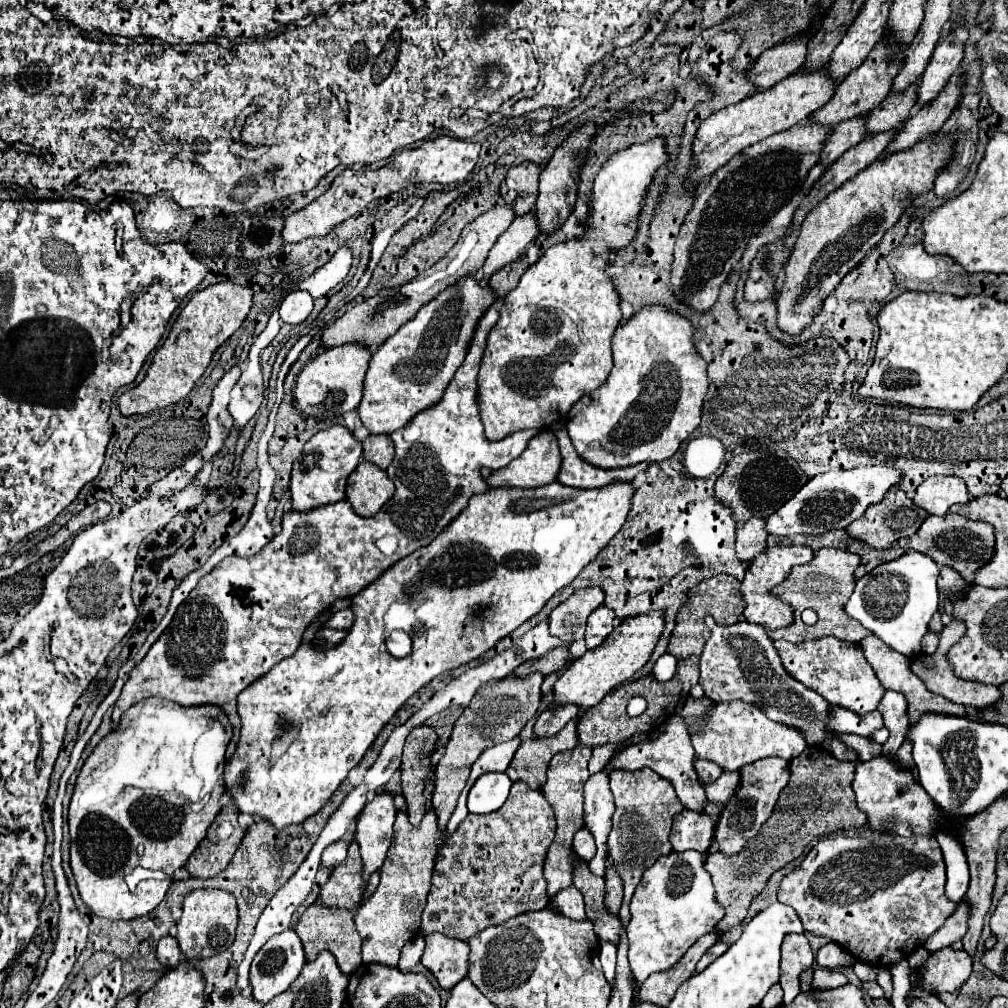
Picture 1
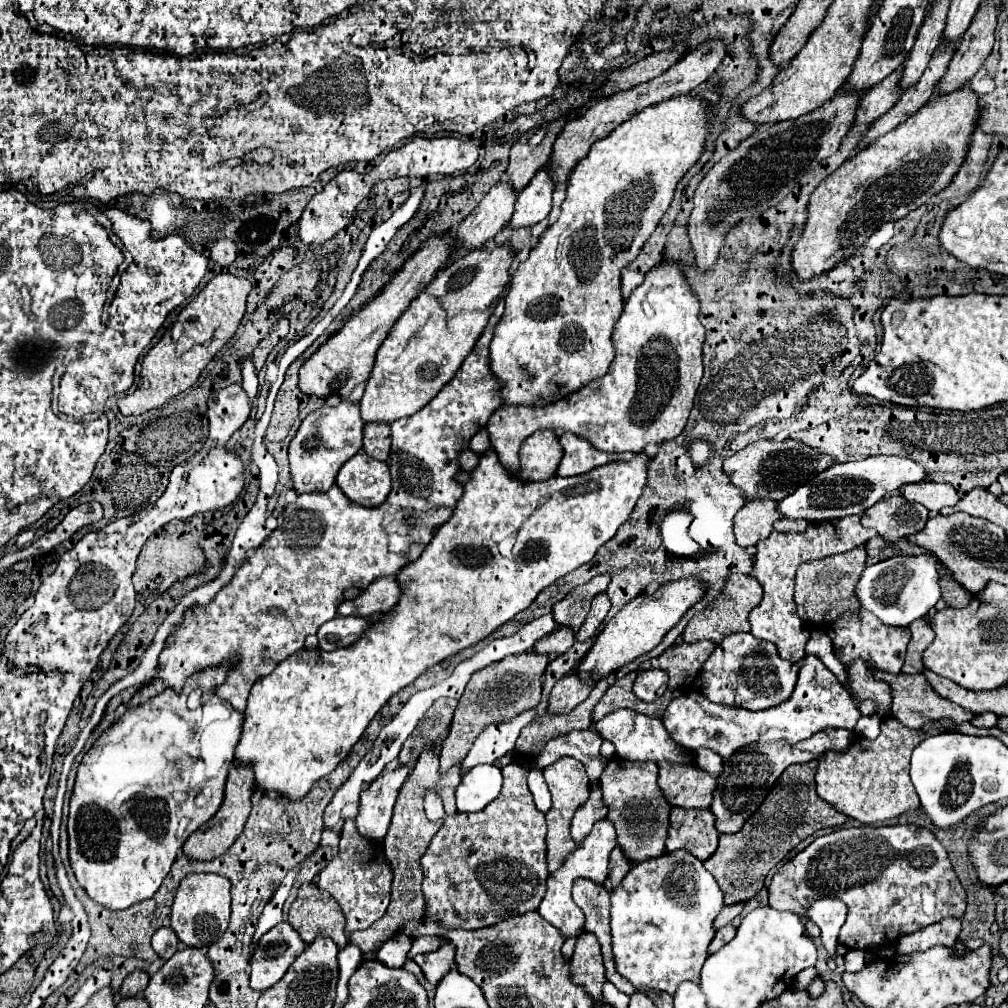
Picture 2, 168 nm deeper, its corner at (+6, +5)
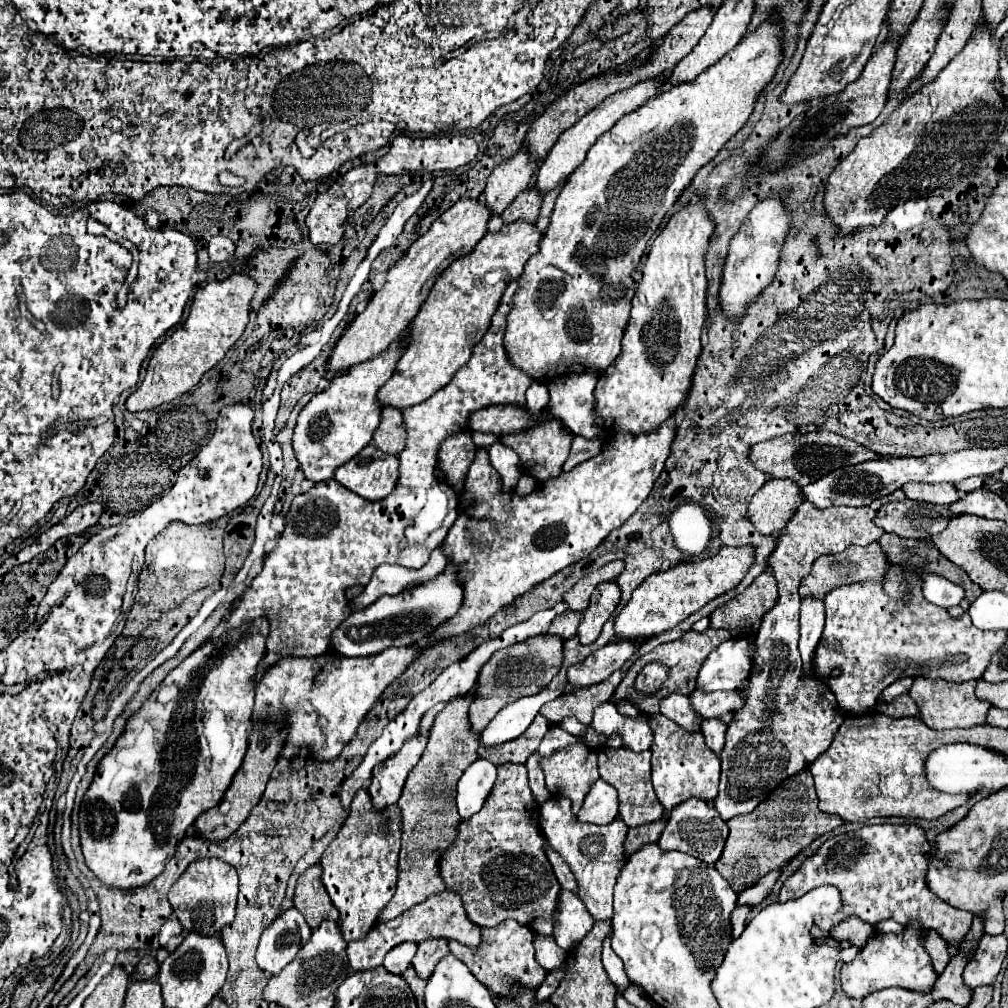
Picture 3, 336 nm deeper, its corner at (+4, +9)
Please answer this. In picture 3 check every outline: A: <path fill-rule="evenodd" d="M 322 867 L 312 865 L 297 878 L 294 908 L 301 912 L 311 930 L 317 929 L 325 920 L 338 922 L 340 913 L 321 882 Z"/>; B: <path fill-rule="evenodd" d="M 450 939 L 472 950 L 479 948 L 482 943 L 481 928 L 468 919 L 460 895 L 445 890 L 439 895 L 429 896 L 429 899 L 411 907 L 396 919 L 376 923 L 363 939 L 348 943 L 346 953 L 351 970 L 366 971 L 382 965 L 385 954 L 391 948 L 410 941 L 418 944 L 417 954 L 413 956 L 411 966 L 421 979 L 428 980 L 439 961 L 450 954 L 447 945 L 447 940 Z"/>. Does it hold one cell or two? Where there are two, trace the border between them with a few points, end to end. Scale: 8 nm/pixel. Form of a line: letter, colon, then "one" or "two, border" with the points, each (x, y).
A: one
B: two, border (446, 940), (443, 937), (431, 937), (422, 940), (418, 944)

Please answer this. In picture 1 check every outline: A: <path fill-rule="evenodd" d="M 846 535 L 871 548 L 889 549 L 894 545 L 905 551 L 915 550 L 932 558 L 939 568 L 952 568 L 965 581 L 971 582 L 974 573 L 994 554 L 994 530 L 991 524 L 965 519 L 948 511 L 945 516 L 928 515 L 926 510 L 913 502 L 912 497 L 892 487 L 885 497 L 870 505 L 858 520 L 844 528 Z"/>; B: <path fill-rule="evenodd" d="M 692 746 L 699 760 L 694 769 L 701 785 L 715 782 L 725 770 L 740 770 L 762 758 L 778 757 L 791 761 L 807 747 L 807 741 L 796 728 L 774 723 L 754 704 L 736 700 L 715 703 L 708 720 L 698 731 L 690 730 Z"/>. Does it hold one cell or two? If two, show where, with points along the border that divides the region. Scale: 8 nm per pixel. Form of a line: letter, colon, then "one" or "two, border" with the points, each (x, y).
A: two, border (928, 515), (911, 535), (902, 536), (896, 544)
B: two, border (699, 759), (708, 759), (711, 762), (717, 763), (724, 770)

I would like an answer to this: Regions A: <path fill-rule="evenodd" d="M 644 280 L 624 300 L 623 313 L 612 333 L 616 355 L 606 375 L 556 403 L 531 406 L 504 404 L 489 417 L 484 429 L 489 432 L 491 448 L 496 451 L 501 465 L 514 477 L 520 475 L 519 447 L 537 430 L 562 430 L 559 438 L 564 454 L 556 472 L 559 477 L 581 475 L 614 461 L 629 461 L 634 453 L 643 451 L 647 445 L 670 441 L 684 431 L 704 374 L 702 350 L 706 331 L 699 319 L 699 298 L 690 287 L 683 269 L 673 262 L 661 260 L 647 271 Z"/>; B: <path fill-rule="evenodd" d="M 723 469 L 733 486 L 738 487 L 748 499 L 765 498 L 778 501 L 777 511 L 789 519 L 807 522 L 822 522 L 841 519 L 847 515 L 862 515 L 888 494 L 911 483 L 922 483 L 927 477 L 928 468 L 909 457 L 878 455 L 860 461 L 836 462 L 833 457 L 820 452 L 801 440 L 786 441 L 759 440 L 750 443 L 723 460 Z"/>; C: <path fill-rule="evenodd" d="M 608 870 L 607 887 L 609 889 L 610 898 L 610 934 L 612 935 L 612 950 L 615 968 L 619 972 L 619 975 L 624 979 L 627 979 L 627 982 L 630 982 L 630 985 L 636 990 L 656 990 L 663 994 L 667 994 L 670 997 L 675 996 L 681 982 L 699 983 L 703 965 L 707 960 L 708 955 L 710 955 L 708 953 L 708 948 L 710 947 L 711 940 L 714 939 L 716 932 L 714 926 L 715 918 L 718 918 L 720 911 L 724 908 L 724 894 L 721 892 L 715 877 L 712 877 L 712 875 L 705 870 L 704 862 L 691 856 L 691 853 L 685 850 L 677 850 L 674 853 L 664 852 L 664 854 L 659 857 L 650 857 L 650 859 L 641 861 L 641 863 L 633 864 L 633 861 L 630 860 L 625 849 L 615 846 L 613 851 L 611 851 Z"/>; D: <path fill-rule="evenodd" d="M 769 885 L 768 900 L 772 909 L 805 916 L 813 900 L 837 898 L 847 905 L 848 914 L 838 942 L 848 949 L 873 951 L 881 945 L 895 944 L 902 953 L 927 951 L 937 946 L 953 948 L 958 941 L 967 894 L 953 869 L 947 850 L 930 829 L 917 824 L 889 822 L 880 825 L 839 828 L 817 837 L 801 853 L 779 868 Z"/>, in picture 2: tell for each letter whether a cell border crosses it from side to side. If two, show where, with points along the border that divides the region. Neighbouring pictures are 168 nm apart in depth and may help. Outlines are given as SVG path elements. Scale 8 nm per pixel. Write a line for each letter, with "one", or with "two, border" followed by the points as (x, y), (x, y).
A: two, border (562, 432), (574, 432), (586, 438), (600, 450), (607, 452), (634, 452)
B: two, border (836, 463), (819, 472), (809, 482), (804, 482), (778, 502)
C: two, border (633, 864), (619, 882), (609, 889)
D: two, border (961, 920), (955, 917), (941, 918), (937, 922), (904, 934), (894, 943)

